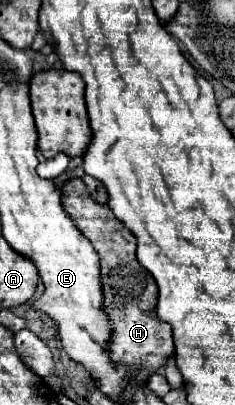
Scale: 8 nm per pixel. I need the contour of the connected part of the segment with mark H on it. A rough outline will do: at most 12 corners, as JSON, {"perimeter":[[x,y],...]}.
{"perimeter":[[82,178],[62,206],[100,256],[108,356],[148,380],[174,354],[136,238]]}

